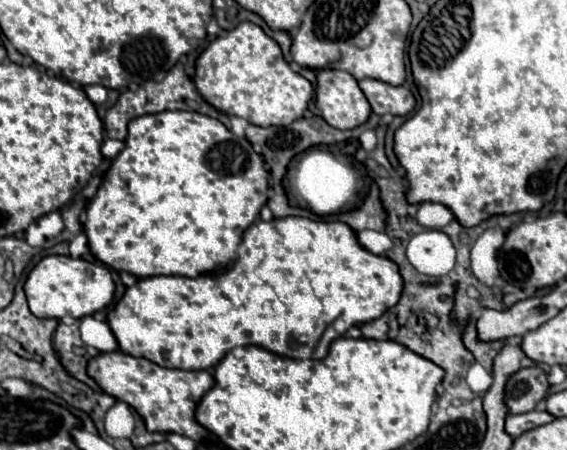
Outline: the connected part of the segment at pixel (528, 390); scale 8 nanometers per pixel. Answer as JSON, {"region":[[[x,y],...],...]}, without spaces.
{"region":[[[541,366],[521,368],[507,378],[505,404],[509,414],[523,414],[535,410],[537,404],[547,396],[549,384],[547,374]]]}

